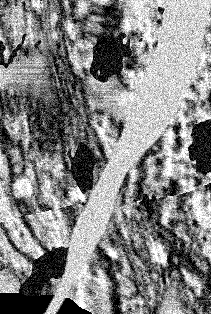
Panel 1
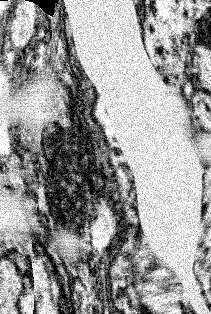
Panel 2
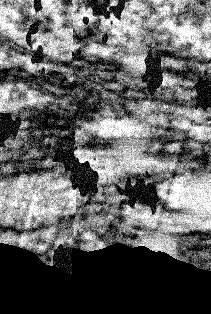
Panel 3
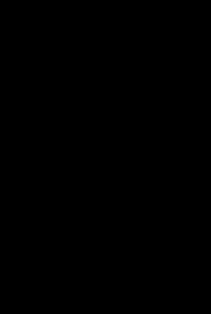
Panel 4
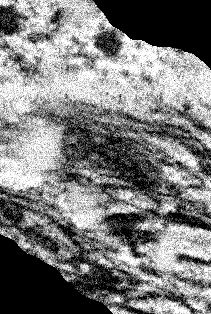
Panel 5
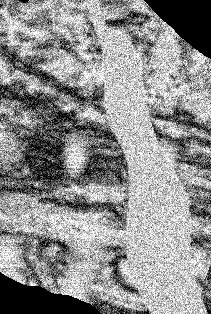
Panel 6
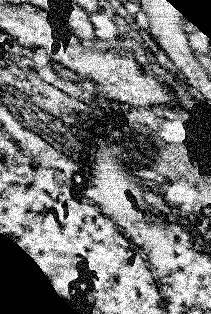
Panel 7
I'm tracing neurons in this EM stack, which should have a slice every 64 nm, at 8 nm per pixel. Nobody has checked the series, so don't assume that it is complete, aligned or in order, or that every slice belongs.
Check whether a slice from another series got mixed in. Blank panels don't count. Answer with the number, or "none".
none

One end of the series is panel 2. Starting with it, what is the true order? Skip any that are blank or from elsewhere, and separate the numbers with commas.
2, 5, 1, 7, 6, 3

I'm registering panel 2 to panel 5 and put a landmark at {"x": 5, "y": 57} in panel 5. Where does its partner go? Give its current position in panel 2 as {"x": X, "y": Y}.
{"x": 184, "y": 47}

